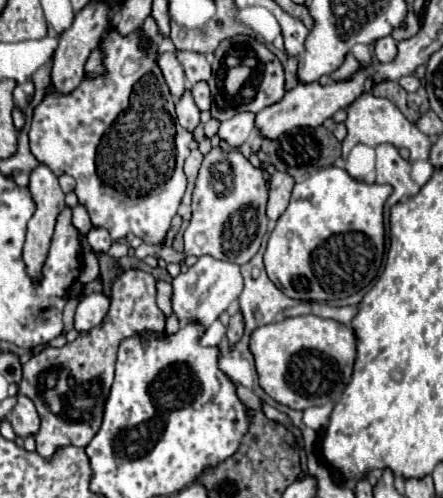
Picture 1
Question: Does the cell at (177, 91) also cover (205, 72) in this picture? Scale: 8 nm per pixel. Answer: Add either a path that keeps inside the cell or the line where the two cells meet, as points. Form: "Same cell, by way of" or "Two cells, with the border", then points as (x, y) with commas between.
Two cells, with the border (177, 53), (176, 55), (179, 59), (179, 62), (181, 63), (181, 66), (183, 67), (184, 75), (188, 86)

